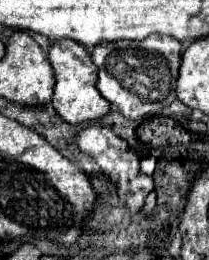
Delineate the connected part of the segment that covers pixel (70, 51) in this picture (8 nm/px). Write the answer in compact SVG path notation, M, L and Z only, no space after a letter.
M62 39L50 47L48 59L50 59L50 63L54 67L54 75L56 75L56 89L54 89L52 107L66 123L70 123L70 125L94 123L94 121L100 121L104 115L108 115L110 103L96 89L96 79L98 79L96 65L92 63L90 55L82 49L82 45L68 41L68 39Z

